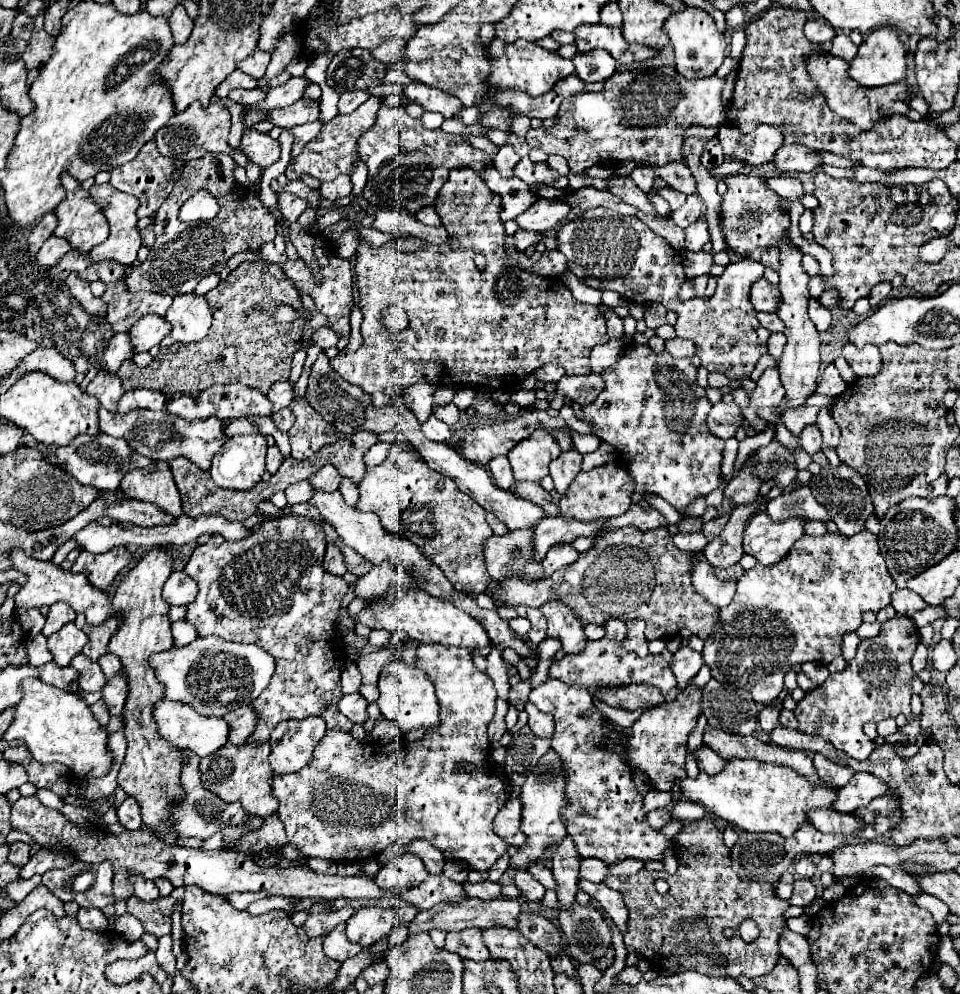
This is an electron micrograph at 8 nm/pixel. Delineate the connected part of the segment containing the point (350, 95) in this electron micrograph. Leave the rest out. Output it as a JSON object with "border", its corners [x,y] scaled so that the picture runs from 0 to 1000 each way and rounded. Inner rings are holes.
{"border":[[[372,91],[372,93],[359,93],[353,99],[353,115],[364,115],[372,111],[386,95],[382,91]]]}

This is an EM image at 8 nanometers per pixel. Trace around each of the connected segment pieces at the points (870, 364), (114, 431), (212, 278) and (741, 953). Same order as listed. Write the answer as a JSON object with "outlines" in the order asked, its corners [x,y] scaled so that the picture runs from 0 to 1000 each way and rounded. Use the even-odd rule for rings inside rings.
{"outlines":[[[[880,344],[878,360],[884,364],[884,368],[895,380],[911,378],[918,372],[918,356],[914,348],[903,348],[899,352],[893,352],[886,344]]],[[[103,410],[103,433],[128,441],[141,451],[145,457],[157,461],[157,463],[172,463],[178,465],[184,459],[193,459],[195,463],[201,463],[207,471],[216,473],[220,471],[220,463],[224,455],[228,455],[228,449],[236,445],[234,437],[234,423],[226,419],[218,419],[211,423],[189,423],[186,419],[178,419],[174,412],[157,414],[157,412],[136,412],[134,416],[118,416],[109,410]]],[[[220,275],[211,280],[204,288],[203,295],[207,298],[214,298],[216,294],[222,291],[229,284],[230,280],[227,276]]],[[[726,825],[726,827],[718,827],[714,829],[714,833],[703,841],[703,849],[707,855],[707,875],[703,881],[697,881],[695,877],[668,877],[668,883],[655,883],[651,889],[647,889],[645,883],[641,881],[632,881],[628,887],[634,893],[641,893],[643,897],[649,899],[651,909],[655,913],[655,926],[653,926],[653,940],[651,944],[651,952],[653,958],[661,958],[666,964],[672,964],[674,968],[678,968],[680,976],[699,976],[699,978],[711,978],[711,976],[726,976],[730,980],[736,982],[778,982],[778,984],[786,984],[786,982],[795,982],[801,980],[814,958],[811,958],[811,940],[818,932],[816,926],[816,918],[820,915],[822,907],[814,905],[807,901],[805,891],[803,889],[795,889],[795,887],[776,887],[772,885],[764,875],[761,875],[761,861],[759,855],[753,849],[753,839],[745,833],[745,829],[736,827],[736,825]],[[684,883],[693,883],[701,895],[697,899],[686,899],[680,893],[680,887]],[[782,924],[786,926],[786,930],[791,932],[791,944],[784,950],[776,950],[768,940],[757,946],[753,942],[755,934],[764,934],[768,938],[770,930]]]]}

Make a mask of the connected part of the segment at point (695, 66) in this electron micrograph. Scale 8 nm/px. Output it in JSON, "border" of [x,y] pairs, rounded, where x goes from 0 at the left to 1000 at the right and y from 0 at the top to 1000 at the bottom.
{"border":[[[716,6],[709,12],[701,12],[695,22],[693,22],[693,32],[703,48],[703,62],[705,62],[705,72],[711,78],[734,78],[745,74],[745,70],[751,66],[753,58],[755,58],[755,36],[753,32],[749,32],[749,28],[745,26],[745,20],[730,8],[722,8]]]}

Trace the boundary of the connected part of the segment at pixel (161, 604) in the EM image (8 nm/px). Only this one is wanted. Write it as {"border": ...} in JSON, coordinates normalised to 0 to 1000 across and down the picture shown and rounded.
{"border":[[[157,551],[147,559],[145,567],[126,581],[126,588],[118,600],[118,610],[120,614],[128,616],[128,624],[114,646],[114,656],[126,662],[128,680],[134,686],[134,702],[128,714],[132,759],[124,775],[124,791],[145,807],[151,831],[164,835],[168,827],[174,829],[174,835],[168,837],[168,845],[178,851],[182,851],[186,845],[186,839],[178,833],[178,811],[191,805],[191,765],[186,763],[186,753],[170,744],[161,732],[159,712],[166,704],[170,704],[170,688],[161,684],[161,676],[157,676],[153,664],[159,656],[170,656],[180,650],[178,624],[174,620],[178,610],[168,600],[170,588],[180,575],[180,563],[182,561],[172,551]]]}

